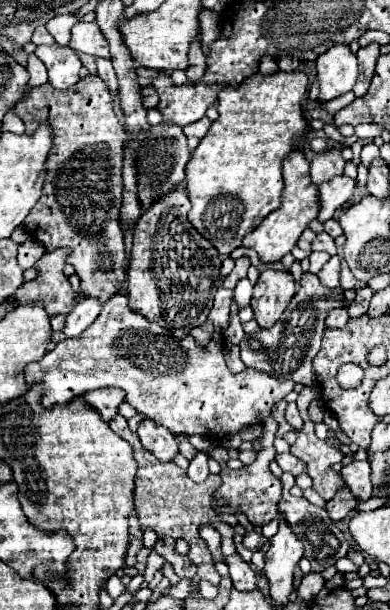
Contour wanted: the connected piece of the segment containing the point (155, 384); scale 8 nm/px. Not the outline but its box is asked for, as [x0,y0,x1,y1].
[26,293,294,441]

